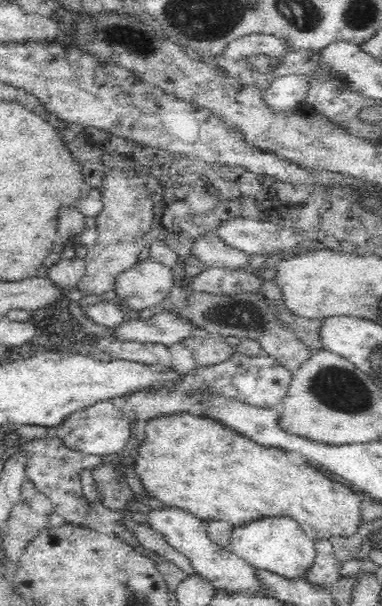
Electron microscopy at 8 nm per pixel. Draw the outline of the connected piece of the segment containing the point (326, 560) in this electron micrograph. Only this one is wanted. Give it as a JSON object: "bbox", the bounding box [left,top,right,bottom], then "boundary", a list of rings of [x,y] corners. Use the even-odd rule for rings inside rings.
{"bbox":[304,539,341,588],"boundary":[[[328,539],[315,541],[317,555],[315,563],[304,577],[312,585],[331,588],[341,578],[341,562],[336,559],[332,543]]]}

